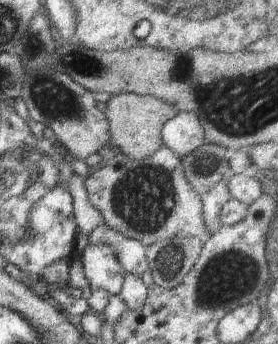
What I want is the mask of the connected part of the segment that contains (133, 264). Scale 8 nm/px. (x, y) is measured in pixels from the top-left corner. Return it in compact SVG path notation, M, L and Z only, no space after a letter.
M107 224L95 226L89 236L88 241L91 244L110 245L126 273L137 274L141 277L147 271L149 267L147 252L142 243L121 235Z

